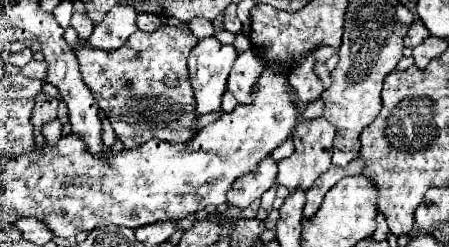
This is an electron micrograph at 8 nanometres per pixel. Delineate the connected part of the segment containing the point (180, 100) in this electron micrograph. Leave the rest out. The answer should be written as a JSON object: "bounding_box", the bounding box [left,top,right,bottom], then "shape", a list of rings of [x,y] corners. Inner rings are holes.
{"bounding_box":[78,26,199,148],"shape":[[[160,26],[154,32],[136,30],[120,50],[104,52],[92,46],[78,48],[80,72],[98,106],[108,114],[112,128],[124,148],[132,142],[162,138],[166,142],[188,142],[199,131],[196,103],[189,81],[186,58],[196,46],[188,28]],[[136,104],[136,106],[134,106]]]}

